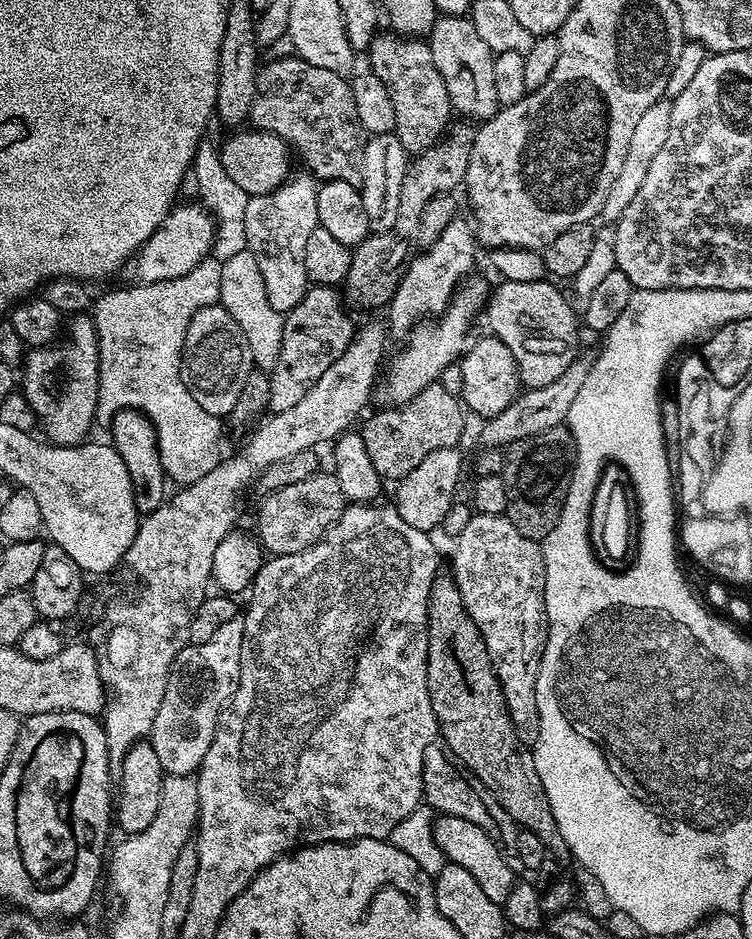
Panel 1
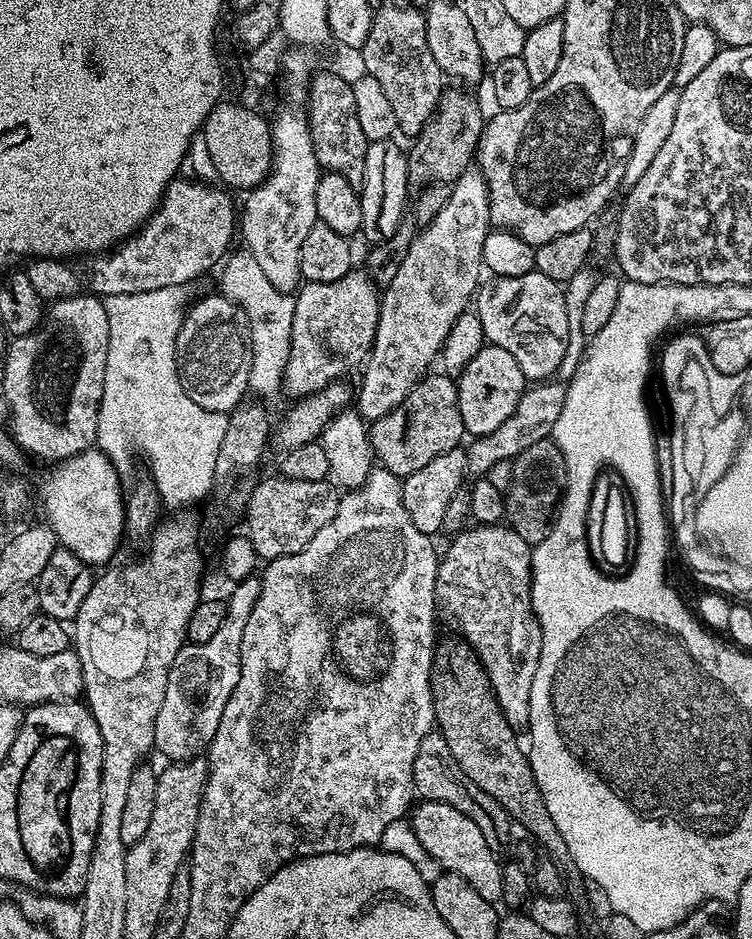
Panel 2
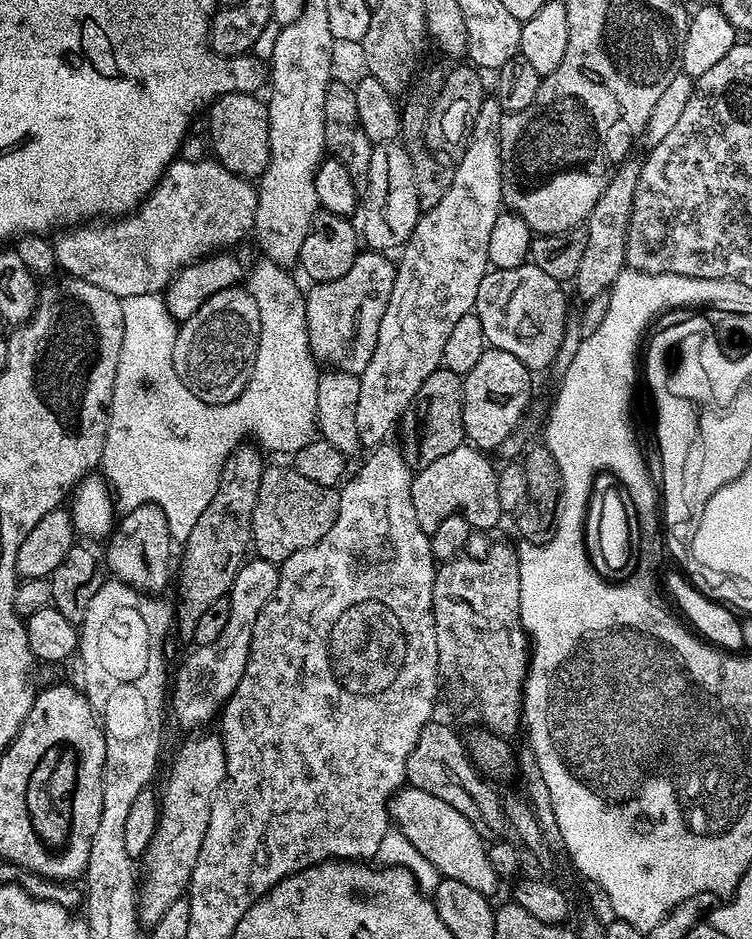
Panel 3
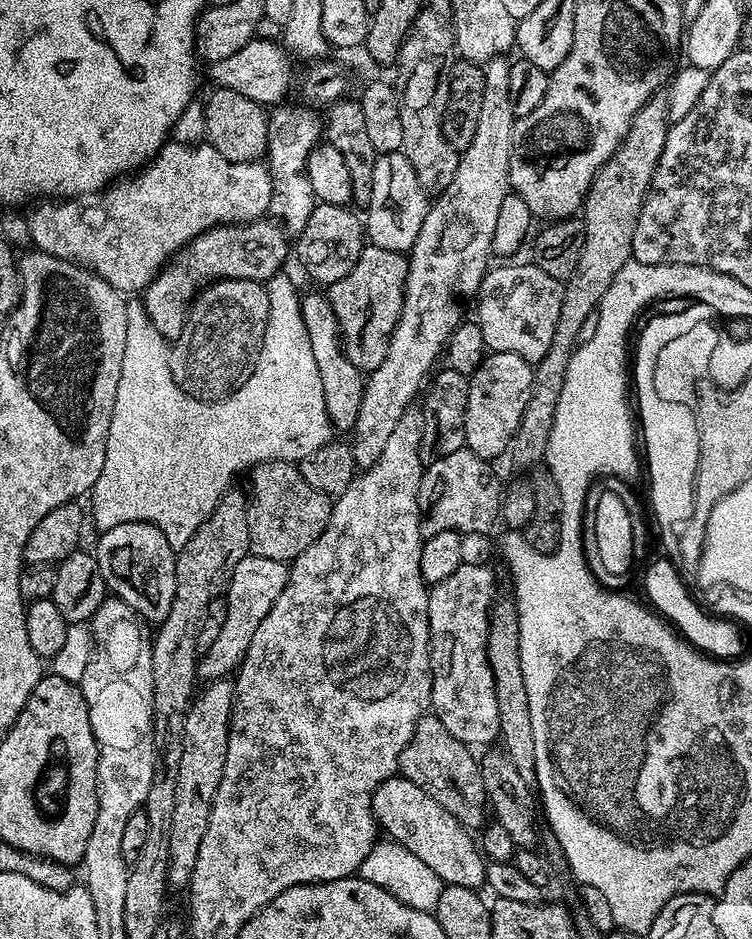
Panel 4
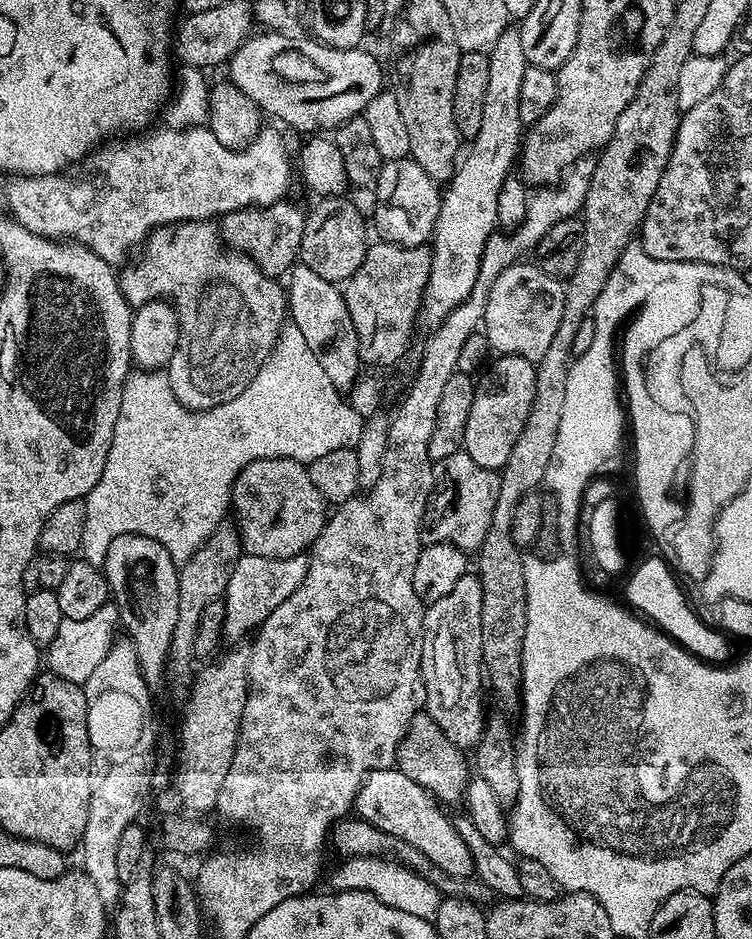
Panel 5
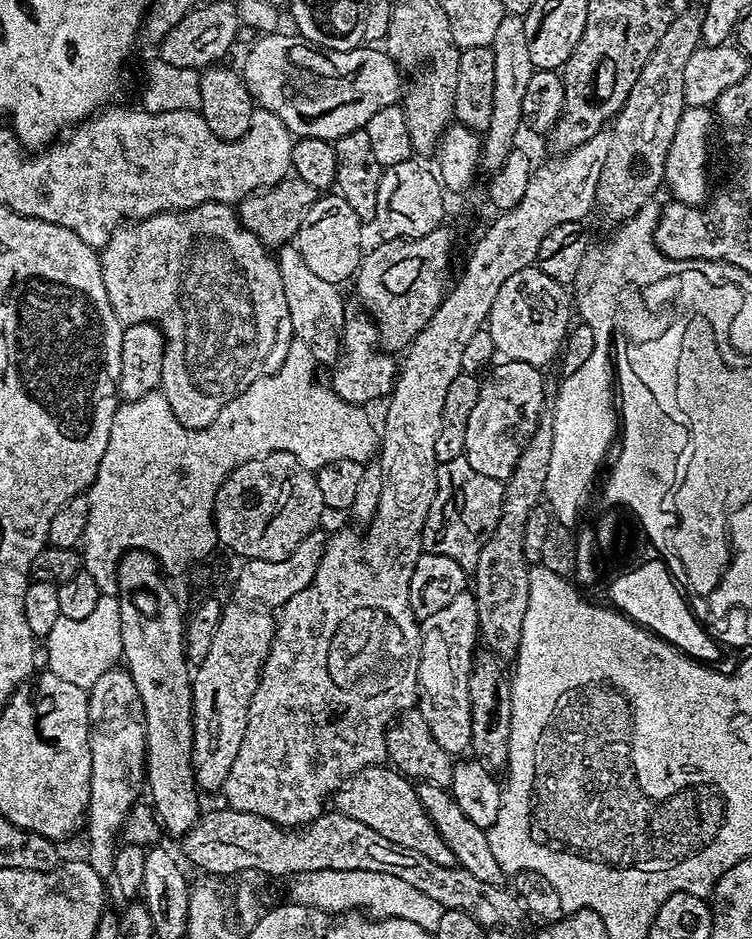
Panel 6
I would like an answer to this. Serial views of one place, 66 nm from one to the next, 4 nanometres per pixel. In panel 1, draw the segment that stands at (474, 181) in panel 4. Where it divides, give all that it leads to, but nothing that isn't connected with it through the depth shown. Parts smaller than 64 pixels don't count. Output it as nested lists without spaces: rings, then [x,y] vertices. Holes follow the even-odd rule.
[[[463,218],[452,220],[450,226],[442,230],[439,238],[423,249],[424,253],[421,251],[413,255],[394,298],[386,305],[386,313],[388,312],[386,328],[391,335],[393,332],[400,338],[407,337],[417,324],[429,318],[439,317],[441,312],[447,310],[457,288],[473,275],[475,268],[472,267],[476,264],[478,241],[473,225],[465,220]]]

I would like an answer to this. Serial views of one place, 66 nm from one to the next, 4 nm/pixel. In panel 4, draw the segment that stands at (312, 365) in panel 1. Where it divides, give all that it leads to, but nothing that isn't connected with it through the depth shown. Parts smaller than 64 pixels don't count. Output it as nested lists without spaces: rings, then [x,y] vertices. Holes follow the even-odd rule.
[[[369,243],[362,250],[354,270],[350,270],[346,278],[338,278],[338,282],[327,285],[326,295],[340,324],[344,353],[365,374],[378,370],[386,358],[388,343],[402,310],[407,273],[408,257],[405,253],[382,250]]]

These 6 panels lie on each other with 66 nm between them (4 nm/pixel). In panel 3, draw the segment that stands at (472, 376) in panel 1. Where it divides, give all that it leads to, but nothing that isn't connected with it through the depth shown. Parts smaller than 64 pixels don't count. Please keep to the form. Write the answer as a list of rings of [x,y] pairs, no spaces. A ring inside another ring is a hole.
[[[491,346],[485,347],[484,353],[474,368],[463,377],[464,382],[464,405],[462,406],[462,422],[464,423],[465,437],[475,447],[481,450],[499,449],[500,444],[506,438],[521,427],[520,419],[528,408],[528,399],[532,396],[533,373],[514,354],[506,354],[506,350],[498,350]]]

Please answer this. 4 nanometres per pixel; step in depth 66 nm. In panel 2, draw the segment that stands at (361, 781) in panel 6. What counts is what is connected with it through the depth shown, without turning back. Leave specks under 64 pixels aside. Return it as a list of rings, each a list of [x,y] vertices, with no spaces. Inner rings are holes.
[[[424,800],[417,803],[410,812],[410,823],[414,834],[418,834],[418,842],[426,849],[426,854],[434,858],[446,872],[458,874],[458,878],[466,878],[474,891],[482,894],[482,898],[493,902],[504,898],[504,869],[502,860],[495,856],[493,845],[486,842],[482,830],[474,826],[462,810],[454,810],[454,806],[446,806],[446,802]]]

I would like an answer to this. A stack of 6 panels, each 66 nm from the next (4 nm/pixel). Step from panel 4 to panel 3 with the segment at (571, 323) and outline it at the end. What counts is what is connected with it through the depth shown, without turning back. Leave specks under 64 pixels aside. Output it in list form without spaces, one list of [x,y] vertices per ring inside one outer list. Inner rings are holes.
[[[629,158],[608,178],[606,190],[602,190],[602,198],[594,202],[594,210],[590,210],[586,221],[586,251],[578,265],[578,274],[574,281],[576,292],[581,301],[593,300],[596,296],[605,295],[618,278],[618,274],[626,267],[626,242],[630,214],[634,206],[634,192],[638,190],[640,164]]]

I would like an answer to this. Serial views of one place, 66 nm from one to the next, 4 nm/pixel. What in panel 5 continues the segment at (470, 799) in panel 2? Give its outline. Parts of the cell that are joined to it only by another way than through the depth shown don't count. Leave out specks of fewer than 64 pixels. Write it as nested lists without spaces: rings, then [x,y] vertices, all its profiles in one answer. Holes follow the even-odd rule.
[[[422,710],[414,714],[398,746],[395,767],[399,768],[402,774],[406,774],[406,778],[418,782],[418,786],[422,786],[435,800],[440,801],[441,805],[459,805],[464,799],[464,790],[470,779],[470,760],[464,756],[467,756],[465,749],[450,742],[450,738],[442,734],[438,722],[434,722],[434,718],[430,718],[427,711]]]

